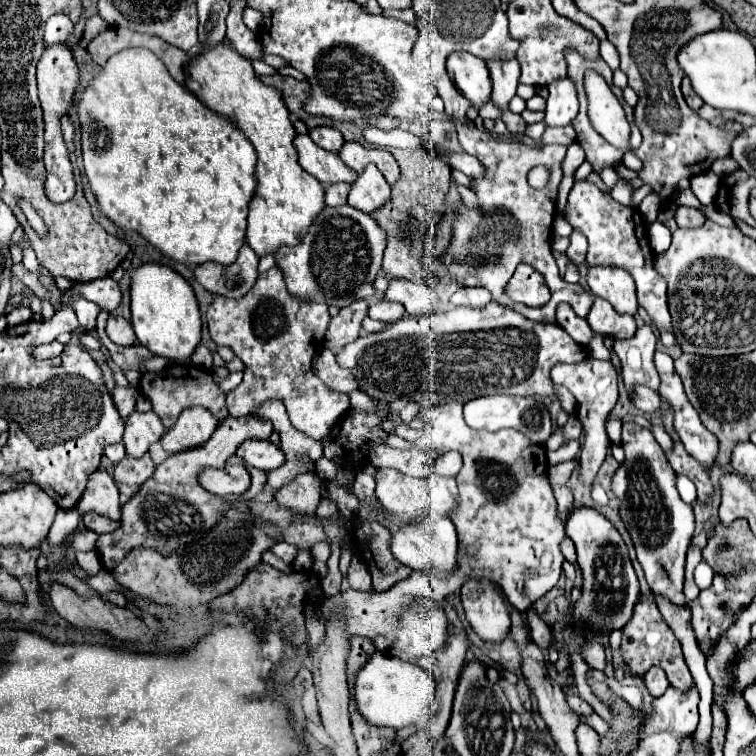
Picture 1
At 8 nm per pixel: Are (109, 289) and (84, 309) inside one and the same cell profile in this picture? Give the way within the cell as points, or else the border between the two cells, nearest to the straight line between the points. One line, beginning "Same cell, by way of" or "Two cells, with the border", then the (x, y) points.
Two cells, with the border (69, 292), (81, 295), (83, 298), (86, 298), (87, 300), (94, 302), (97, 306), (100, 306), (102, 310)

